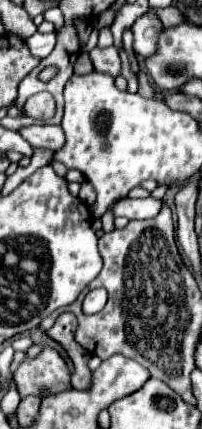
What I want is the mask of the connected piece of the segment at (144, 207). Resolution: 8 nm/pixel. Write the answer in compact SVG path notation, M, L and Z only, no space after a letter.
M153 196L143 198L143 200L133 200L133 198L121 198L115 200L109 210L115 216L125 216L129 220L145 220L145 218L153 218L157 216L157 212L161 210L161 200L155 200Z

